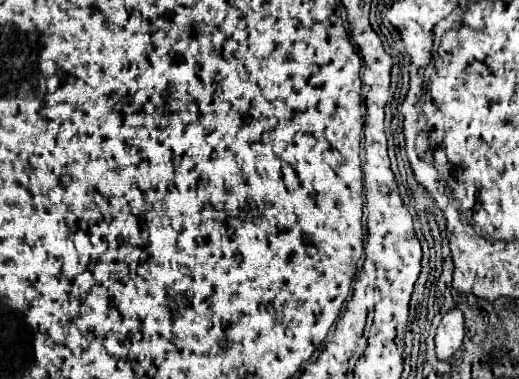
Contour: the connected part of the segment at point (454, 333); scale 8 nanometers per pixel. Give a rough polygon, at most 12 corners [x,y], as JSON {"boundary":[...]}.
{"boundary":[[453,307],[437,335],[437,359],[449,359],[463,343],[463,313]]}

